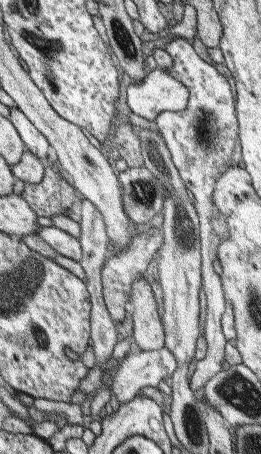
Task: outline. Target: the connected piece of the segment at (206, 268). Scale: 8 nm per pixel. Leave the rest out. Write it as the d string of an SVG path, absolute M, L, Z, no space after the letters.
M167 37L164 50L170 55L172 64L166 69L172 78L178 79L187 87L189 98L187 108L177 115L163 115L156 122L157 130L163 138L170 158L175 166L184 186L193 194L193 207L199 219L198 236L200 249L200 272L202 272L202 290L206 300L206 316L204 316L204 338L206 338L206 355L193 371L189 379L191 391L203 389L206 382L220 372L224 361L224 345L226 339L220 334L220 319L225 309L226 299L223 296L219 276L212 269L212 262L217 258L219 236L214 232L211 218L219 214L212 202L211 194L215 190L216 181L230 166L232 160L232 146L236 144L236 134L239 129L237 117L234 116L234 98L230 92L230 84L222 78L210 64L200 60L190 44L186 44L182 37Z

